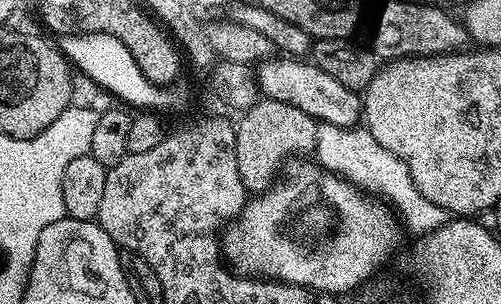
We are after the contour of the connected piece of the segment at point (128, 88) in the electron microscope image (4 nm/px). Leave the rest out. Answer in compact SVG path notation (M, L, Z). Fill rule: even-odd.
M82 33L63 35L58 42L59 50L79 72L89 76L94 82L118 99L140 110L161 110L160 108L184 108L192 100L192 84L186 76L180 76L169 87L157 86L150 82L131 52L114 36L102 33Z

